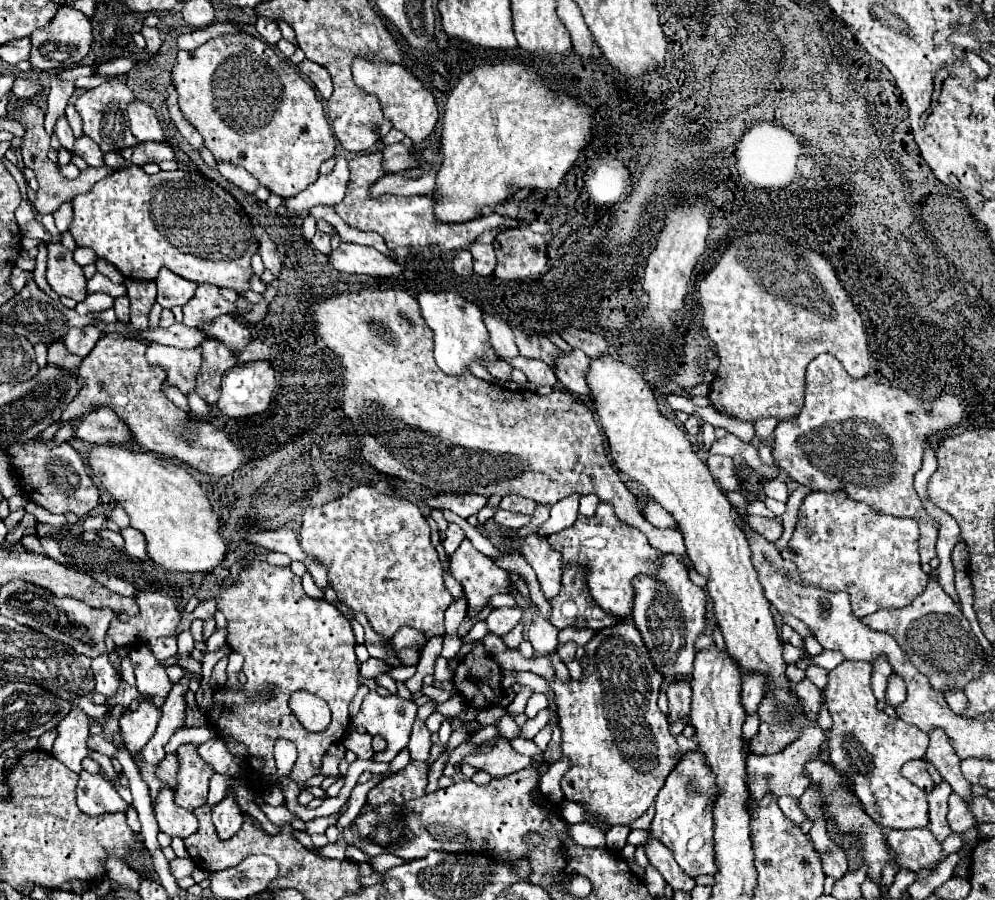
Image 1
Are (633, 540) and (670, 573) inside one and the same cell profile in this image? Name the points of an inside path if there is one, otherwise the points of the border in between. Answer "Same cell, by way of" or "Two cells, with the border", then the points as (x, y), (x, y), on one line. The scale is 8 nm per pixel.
Two cells, with the border (631, 620), (635, 599), (634, 579), (642, 575), (656, 578), (658, 571), (661, 569), (660, 561), (665, 557), (665, 554)

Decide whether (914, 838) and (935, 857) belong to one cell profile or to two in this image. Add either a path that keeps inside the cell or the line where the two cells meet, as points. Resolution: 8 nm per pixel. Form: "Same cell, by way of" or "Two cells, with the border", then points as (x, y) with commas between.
Same cell, by way of (926, 848)

